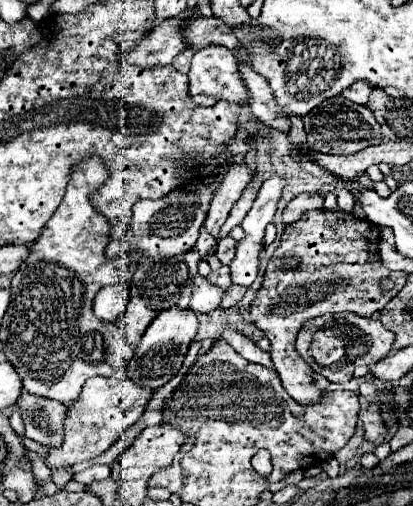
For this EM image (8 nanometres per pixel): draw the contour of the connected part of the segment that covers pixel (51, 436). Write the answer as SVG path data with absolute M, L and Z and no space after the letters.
M22 393L18 405L22 409L28 439L42 445L62 441L62 415L66 415L66 405L30 393Z

